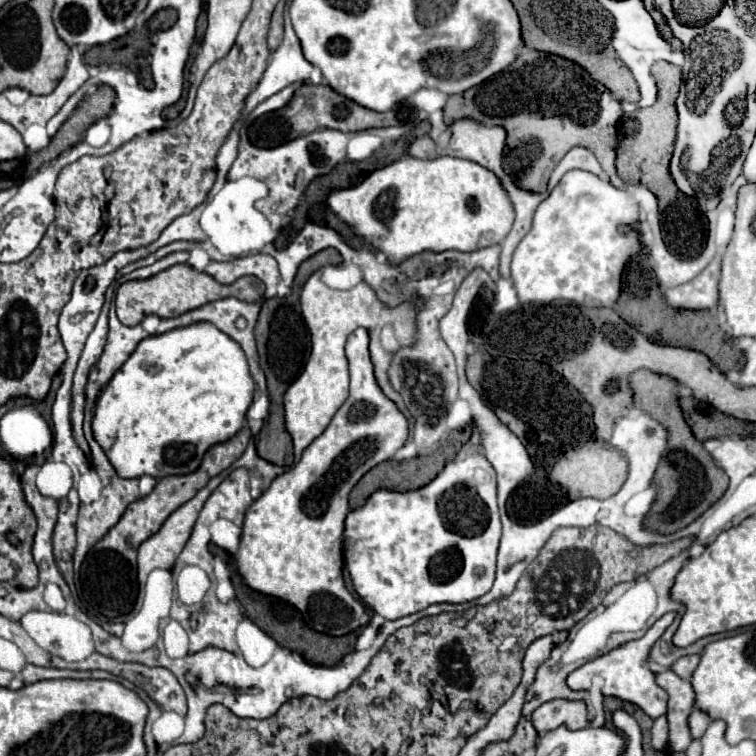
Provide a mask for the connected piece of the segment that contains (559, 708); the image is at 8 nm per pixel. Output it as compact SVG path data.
M551 700L533 712L533 728L539 734L555 730L557 726L567 726L569 730L583 730L589 726L585 702Z

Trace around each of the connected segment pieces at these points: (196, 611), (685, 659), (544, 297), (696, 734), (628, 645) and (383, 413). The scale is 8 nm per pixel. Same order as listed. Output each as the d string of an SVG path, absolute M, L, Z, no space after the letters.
M215 584L213 588L207 592L207 596L203 598L201 604L195 604L195 606L185 606L185 604L177 604L175 602L175 608L173 608L173 618L177 618L181 622L181 626L187 630L189 634L189 640L191 640L191 646L189 646L189 652L199 652L203 648L209 648L209 646L217 646L217 648L223 648L223 650L233 650L235 654L239 654L239 646L235 642L235 630L239 626L239 622L243 620L243 614L241 614L241 608L239 604L233 600L233 602L217 602L217 596L215 596Z
M697 654L681 656L681 658L671 666L671 670L673 670L677 676L681 676L681 678L689 680L689 678L691 678L691 674L693 674L693 670L697 668L697 664L699 664L699 656L697 656Z
M585 170L567 172L563 180L549 192L549 196L537 206L529 234L519 242L513 254L511 278L519 302L551 302L563 298L589 308L613 306L621 296L621 276L625 266L635 254L641 252L639 232L635 228L619 232L617 228L635 226L637 220L639 220L639 206L631 198L627 188L615 188L609 180L601 180L599 176L593 176Z
M693 710L693 714L689 714L689 732L691 732L691 738L697 740L703 736L703 732L707 730L709 726L709 716L703 714L701 710Z
M665 614L661 616L649 630L643 638L639 640L633 640L633 642L625 642L621 646L617 646L615 650L583 664L581 668L573 670L569 676L567 676L567 686L571 690L591 690L591 678L593 676L601 676L605 680L605 684L601 686L601 692L603 696L615 696L615 698L621 698L625 702L631 702L635 706L639 706L649 718L659 718L667 712L667 694L655 684L655 674L645 666L647 662L647 654L651 650L651 646L655 644L655 640L665 632L665 628L673 622L675 614Z
M357 328L345 346L349 358L351 372L351 394L347 402L337 410L331 424L325 432L315 438L303 452L301 460L287 472L279 474L269 490L265 490L247 510L243 522L241 544L235 553L235 561L239 574L247 582L249 588L275 596L281 600L289 600L305 618L305 622L323 634L343 636L361 626L361 616L365 614L365 606L357 600L343 582L343 556L341 556L341 538L343 538L343 522L349 512L349 492L359 482L359 478L377 466L383 460L395 456L395 452L409 438L409 422L403 412L397 408L393 400L389 400L379 388L373 372L373 362L369 356L369 330Z

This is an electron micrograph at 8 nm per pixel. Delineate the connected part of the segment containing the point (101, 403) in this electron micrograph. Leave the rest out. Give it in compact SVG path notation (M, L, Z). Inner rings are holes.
M195 322L139 342L97 400L93 418L95 438L121 478L139 478L143 474L155 478L189 474L199 468L209 446L225 442L241 430L253 392L255 382L241 346L211 322Z

